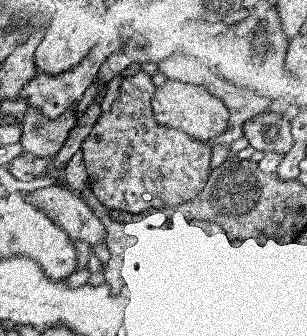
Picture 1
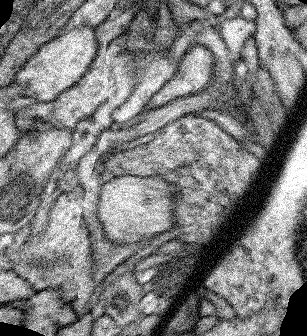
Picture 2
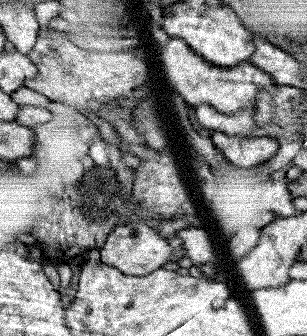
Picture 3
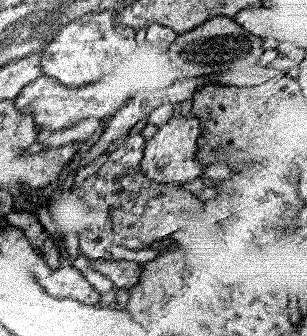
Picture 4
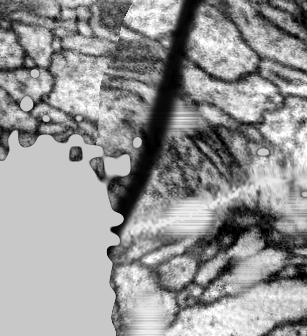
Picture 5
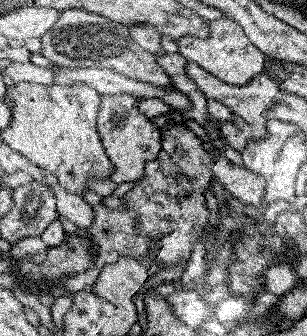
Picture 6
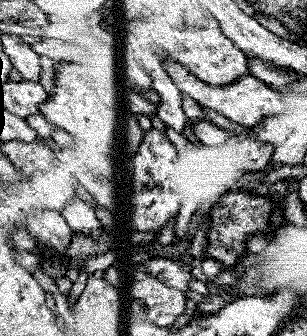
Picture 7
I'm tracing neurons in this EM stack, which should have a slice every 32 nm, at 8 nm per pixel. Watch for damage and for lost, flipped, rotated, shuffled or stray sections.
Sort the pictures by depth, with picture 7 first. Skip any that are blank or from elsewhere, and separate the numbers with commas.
7, 6, 5, 4, 3, 2, 1

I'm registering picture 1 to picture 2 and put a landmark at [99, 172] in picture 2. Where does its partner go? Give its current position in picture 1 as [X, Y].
[151, 71]

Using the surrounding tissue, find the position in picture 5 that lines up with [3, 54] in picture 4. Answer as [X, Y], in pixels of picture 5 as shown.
[296, 57]

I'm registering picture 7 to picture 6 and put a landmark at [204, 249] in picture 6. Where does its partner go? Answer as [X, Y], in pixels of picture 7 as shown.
[188, 219]

